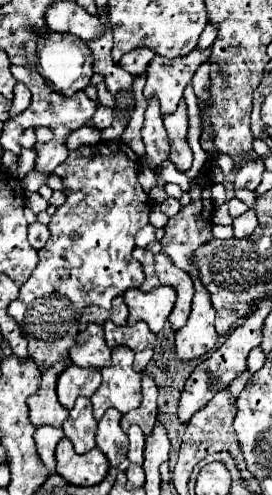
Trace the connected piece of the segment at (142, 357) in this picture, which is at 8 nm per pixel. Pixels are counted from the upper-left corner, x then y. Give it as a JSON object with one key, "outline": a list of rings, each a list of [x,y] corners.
{"outline":[[[114,322],[104,324],[106,344],[114,346],[128,346],[134,356],[134,370],[142,372],[150,362],[156,346],[156,334],[146,326],[146,322],[138,322],[134,326],[116,326]]]}

